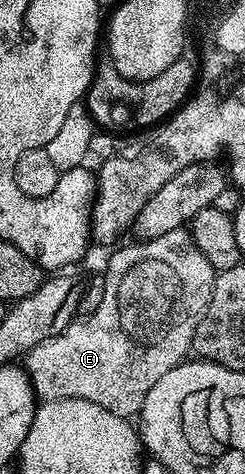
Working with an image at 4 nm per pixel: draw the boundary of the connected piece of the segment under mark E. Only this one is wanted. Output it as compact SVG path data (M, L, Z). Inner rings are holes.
M179 227L162 233L162 237L147 240L139 251L124 247L112 255L108 272L103 272L105 293L96 313L77 317L62 333L42 341L26 356L28 379L40 401L54 399L81 399L94 401L102 409L110 409L118 417L131 420L139 416L146 393L170 369L185 362L192 345L192 334L200 320L208 313L208 302L216 284L217 272L202 257L198 245L192 240L191 230Z

